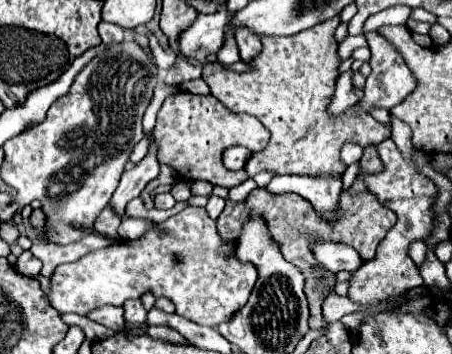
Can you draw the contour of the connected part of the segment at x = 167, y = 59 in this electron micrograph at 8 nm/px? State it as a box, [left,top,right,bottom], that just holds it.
[146,31,176,71]

